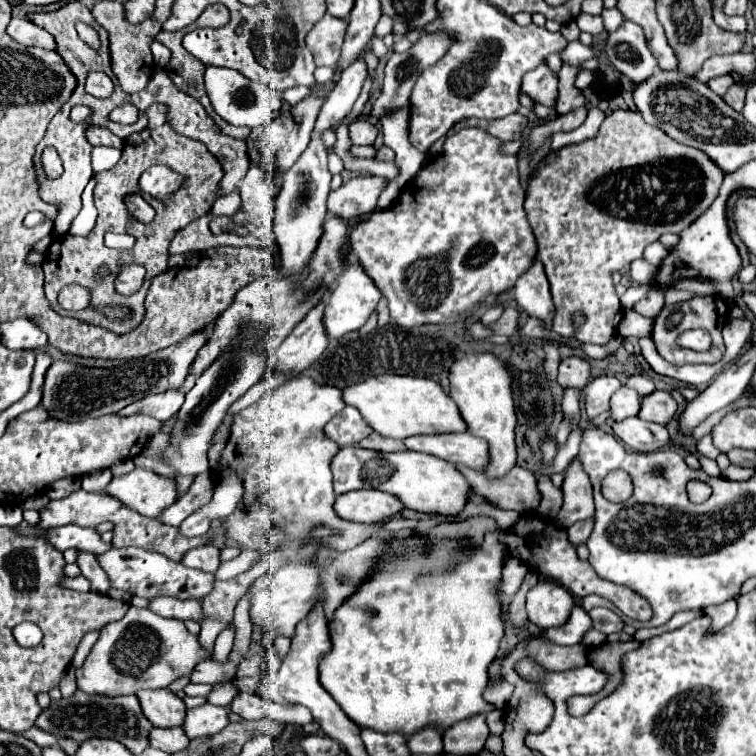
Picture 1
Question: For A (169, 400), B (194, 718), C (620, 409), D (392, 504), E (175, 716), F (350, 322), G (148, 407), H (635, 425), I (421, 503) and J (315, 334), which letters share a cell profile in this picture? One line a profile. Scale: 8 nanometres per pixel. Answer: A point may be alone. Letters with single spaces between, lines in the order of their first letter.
A G
B
C
D
E
F
H
I
J

